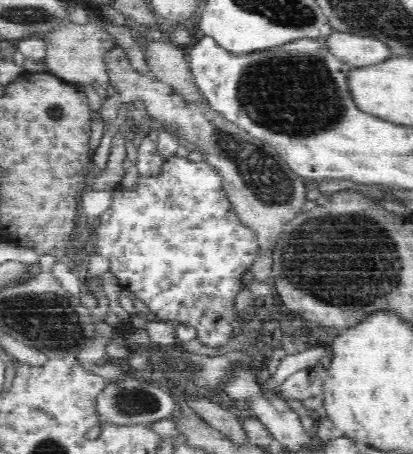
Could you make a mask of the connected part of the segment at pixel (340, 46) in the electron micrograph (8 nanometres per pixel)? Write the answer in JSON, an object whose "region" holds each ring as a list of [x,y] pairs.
{"region":[[[335,31],[327,36],[328,50],[351,68],[381,63],[392,57],[392,48],[375,37]]]}

